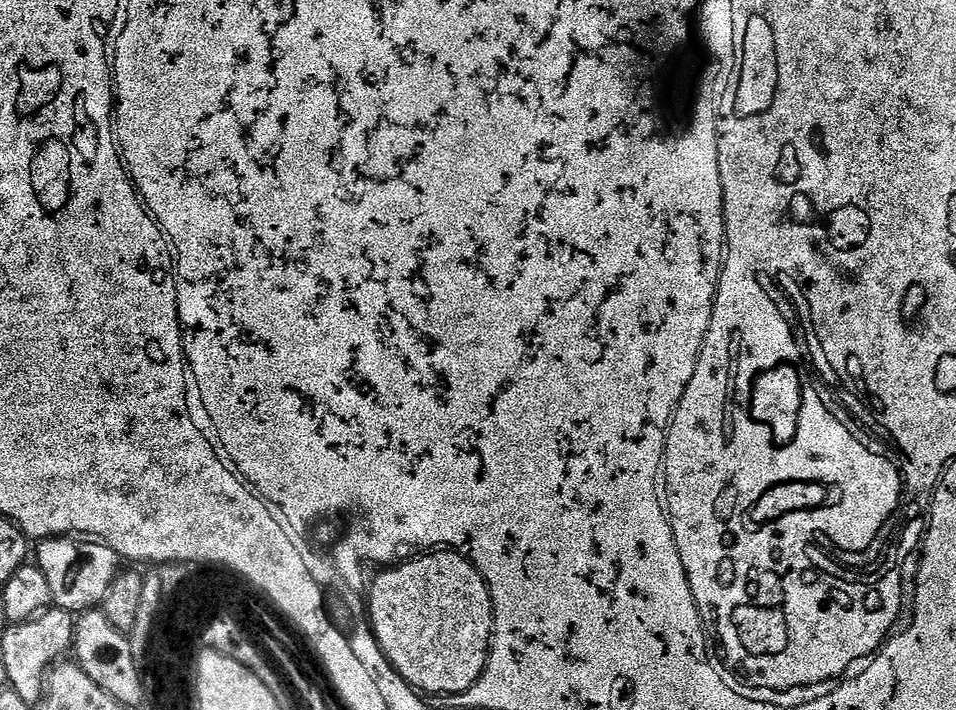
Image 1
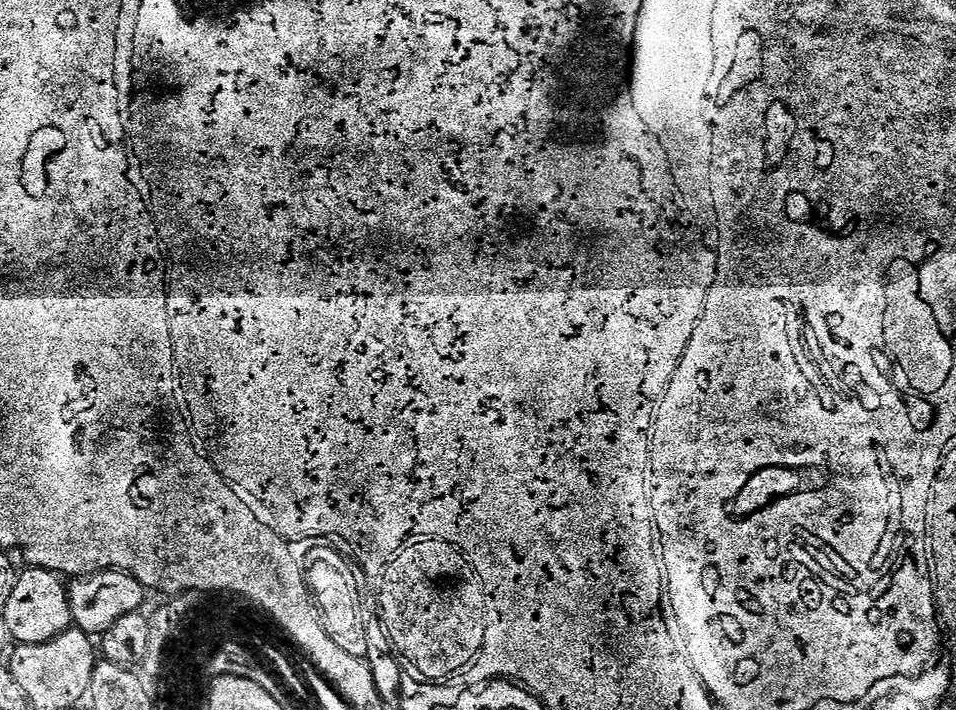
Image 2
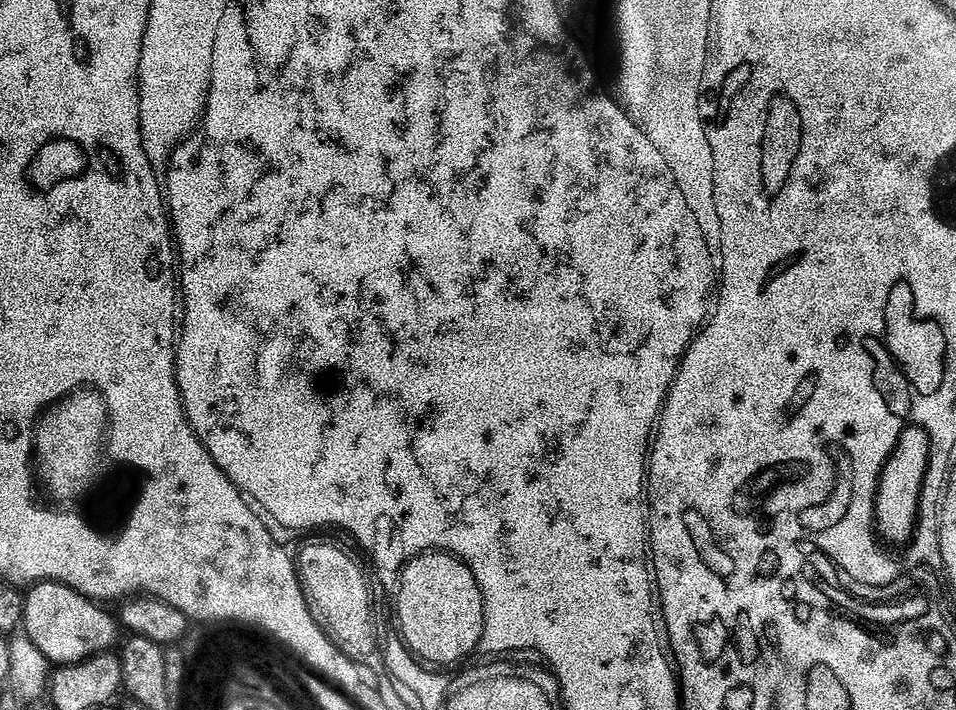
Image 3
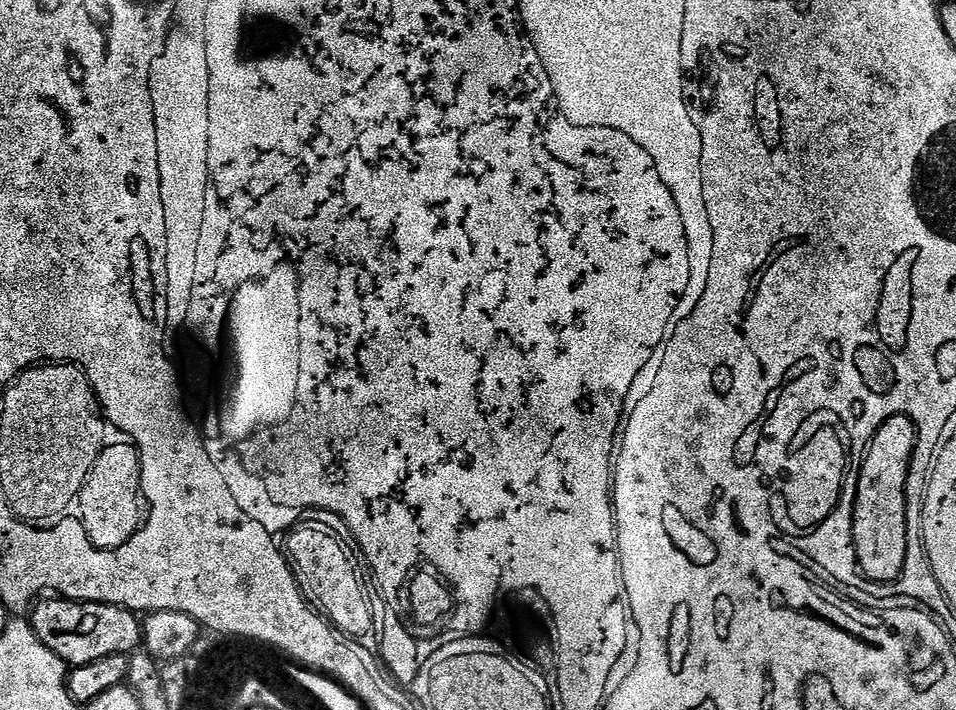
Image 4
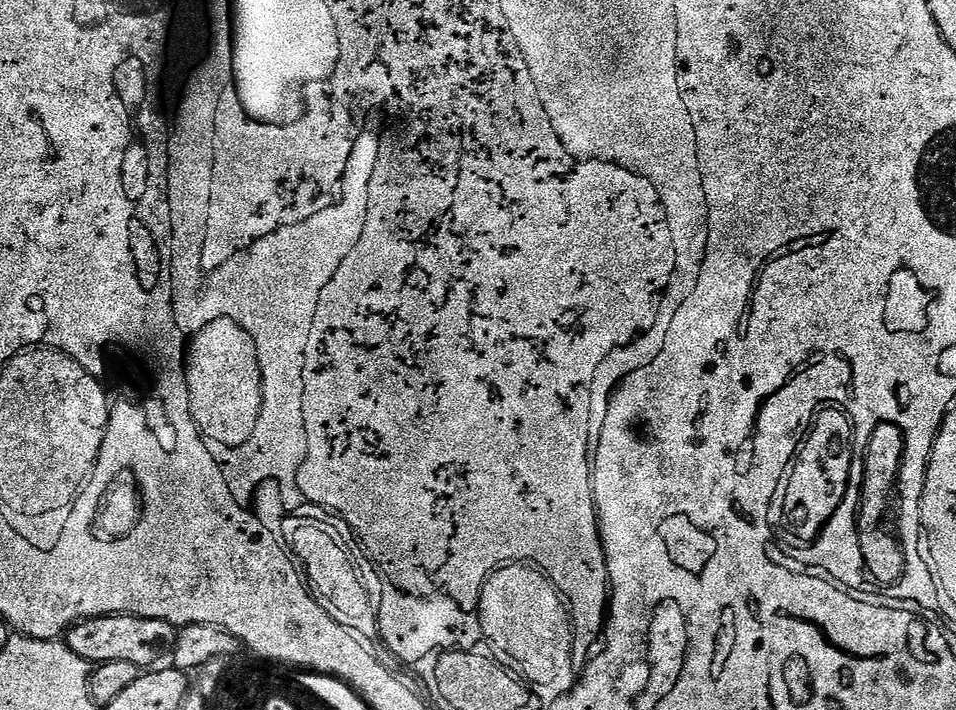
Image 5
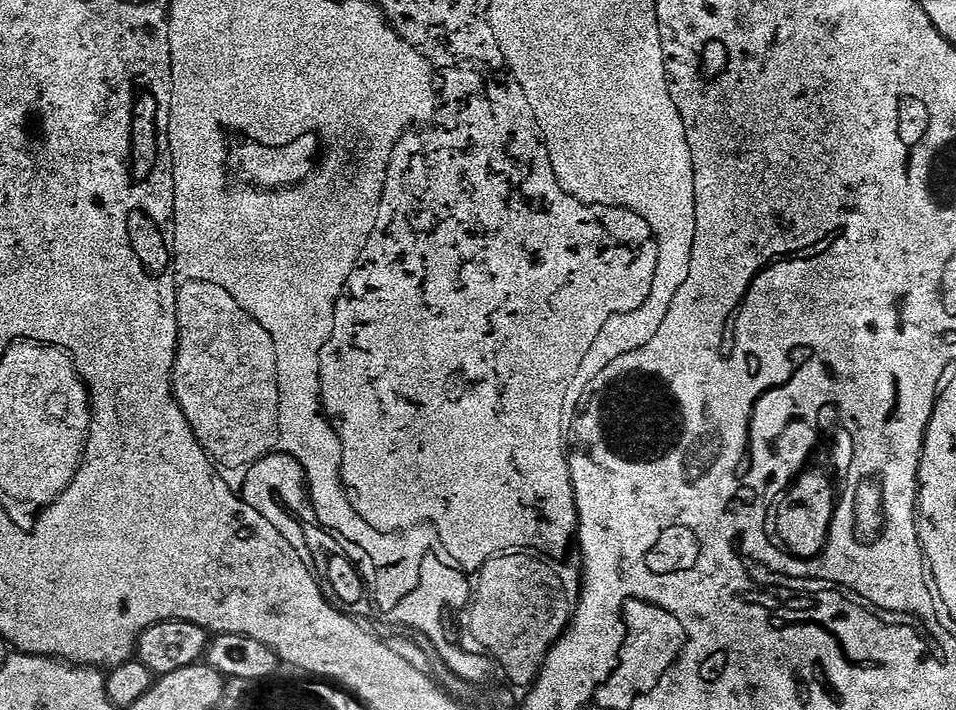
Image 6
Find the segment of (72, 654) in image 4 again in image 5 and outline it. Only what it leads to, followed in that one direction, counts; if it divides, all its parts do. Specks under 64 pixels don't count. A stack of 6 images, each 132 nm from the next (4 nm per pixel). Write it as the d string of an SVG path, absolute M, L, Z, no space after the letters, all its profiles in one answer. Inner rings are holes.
M99 616L72 625L66 633L66 643L70 650L74 650L74 654L78 654L93 666L130 662L141 670L152 670L173 655L177 635L177 625L171 620L137 616ZM159 660L164 661L159 662Z

